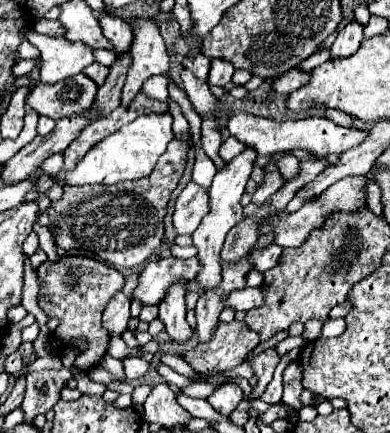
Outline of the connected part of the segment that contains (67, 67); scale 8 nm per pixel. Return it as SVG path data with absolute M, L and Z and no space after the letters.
M35 31L26 33L25 39L41 51L41 81L47 85L69 79L95 61L91 47L83 43L69 43L63 37L39 35Z

